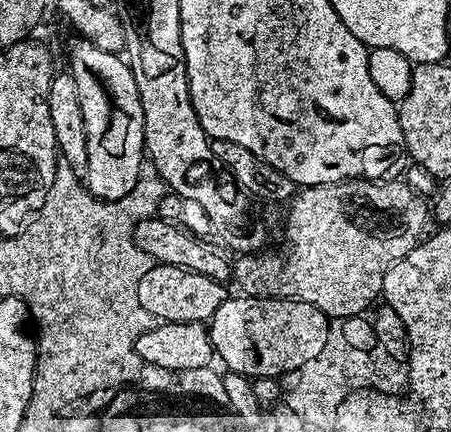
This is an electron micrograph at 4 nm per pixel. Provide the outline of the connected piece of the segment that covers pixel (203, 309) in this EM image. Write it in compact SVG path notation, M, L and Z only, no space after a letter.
M156 263L139 280L139 302L147 312L151 312L158 323L163 322L203 322L208 323L214 312L229 297L228 287L201 273L181 269L178 266Z

